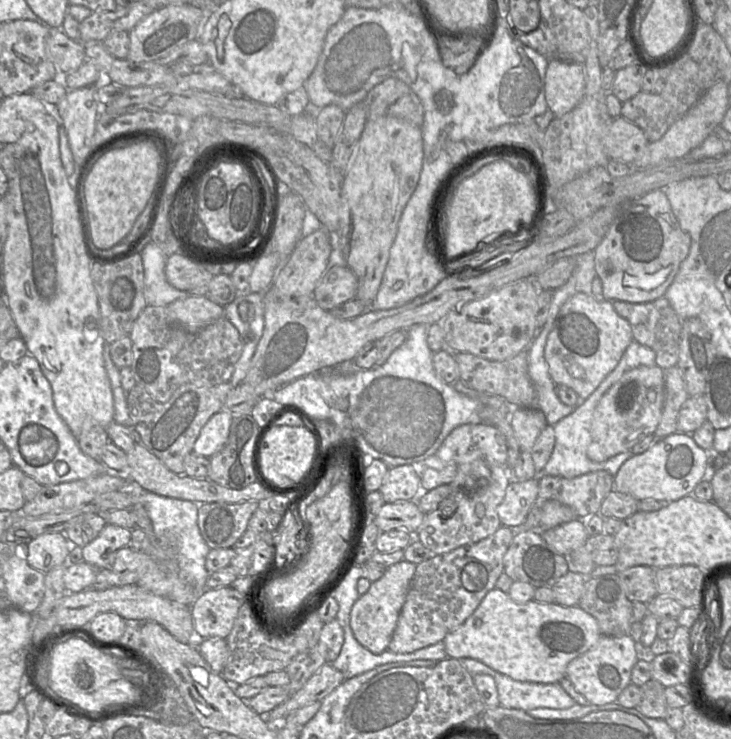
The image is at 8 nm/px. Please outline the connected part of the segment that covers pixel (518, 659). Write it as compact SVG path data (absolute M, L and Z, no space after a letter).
M494 588L461 625L443 639L451 658L473 658L517 681L559 682L568 663L593 647L602 636L596 619L578 606L514 602Z

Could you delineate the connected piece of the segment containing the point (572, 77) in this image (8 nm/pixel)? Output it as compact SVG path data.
M549 60L545 77L545 99L554 117L570 112L582 99L585 86L584 64Z

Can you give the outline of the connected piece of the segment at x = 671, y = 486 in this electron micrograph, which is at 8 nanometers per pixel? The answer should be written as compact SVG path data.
M676 432L657 440L647 451L633 455L614 477L614 490L637 500L673 502L693 494L695 487L710 470L710 454L698 446L691 434Z

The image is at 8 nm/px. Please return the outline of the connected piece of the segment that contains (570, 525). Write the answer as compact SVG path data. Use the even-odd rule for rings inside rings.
M585 520L573 521L541 531L543 540L558 554L566 556L583 546L589 536L585 529Z

